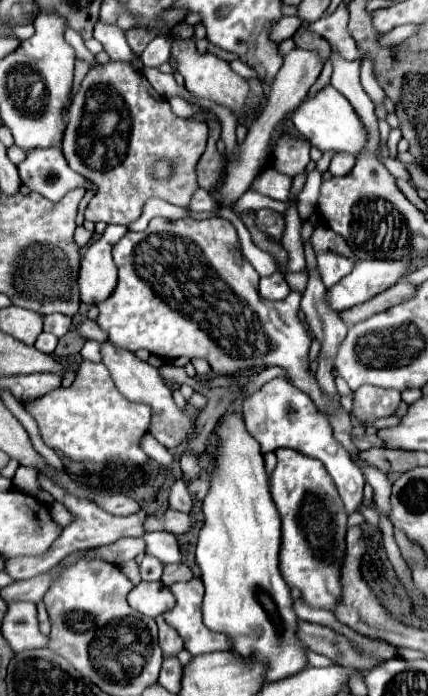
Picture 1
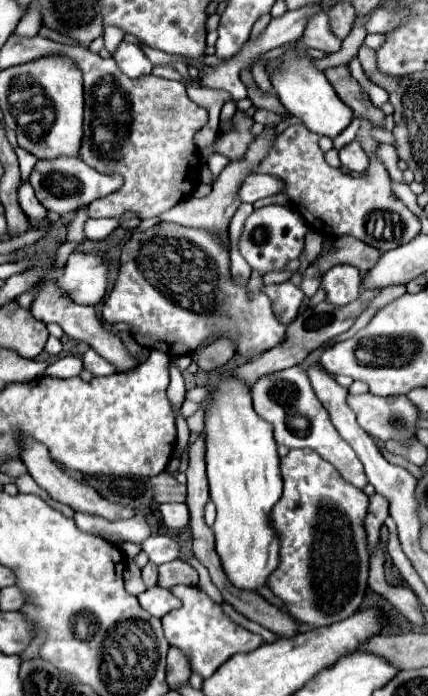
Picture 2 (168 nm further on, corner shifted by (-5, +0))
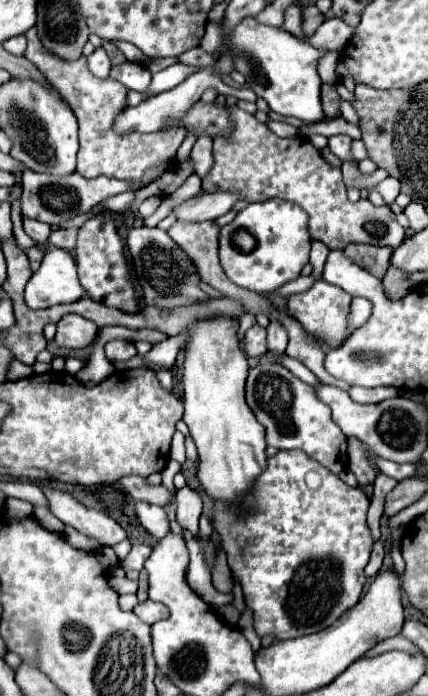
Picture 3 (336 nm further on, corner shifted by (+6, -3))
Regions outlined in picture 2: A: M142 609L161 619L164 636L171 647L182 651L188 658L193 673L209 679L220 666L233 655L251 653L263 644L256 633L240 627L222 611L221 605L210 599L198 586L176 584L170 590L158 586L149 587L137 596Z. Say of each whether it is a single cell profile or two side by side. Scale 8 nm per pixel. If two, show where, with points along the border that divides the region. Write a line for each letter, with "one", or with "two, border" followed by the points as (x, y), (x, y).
A: two, border (168, 590), (180, 601), (180, 605), (160, 618)

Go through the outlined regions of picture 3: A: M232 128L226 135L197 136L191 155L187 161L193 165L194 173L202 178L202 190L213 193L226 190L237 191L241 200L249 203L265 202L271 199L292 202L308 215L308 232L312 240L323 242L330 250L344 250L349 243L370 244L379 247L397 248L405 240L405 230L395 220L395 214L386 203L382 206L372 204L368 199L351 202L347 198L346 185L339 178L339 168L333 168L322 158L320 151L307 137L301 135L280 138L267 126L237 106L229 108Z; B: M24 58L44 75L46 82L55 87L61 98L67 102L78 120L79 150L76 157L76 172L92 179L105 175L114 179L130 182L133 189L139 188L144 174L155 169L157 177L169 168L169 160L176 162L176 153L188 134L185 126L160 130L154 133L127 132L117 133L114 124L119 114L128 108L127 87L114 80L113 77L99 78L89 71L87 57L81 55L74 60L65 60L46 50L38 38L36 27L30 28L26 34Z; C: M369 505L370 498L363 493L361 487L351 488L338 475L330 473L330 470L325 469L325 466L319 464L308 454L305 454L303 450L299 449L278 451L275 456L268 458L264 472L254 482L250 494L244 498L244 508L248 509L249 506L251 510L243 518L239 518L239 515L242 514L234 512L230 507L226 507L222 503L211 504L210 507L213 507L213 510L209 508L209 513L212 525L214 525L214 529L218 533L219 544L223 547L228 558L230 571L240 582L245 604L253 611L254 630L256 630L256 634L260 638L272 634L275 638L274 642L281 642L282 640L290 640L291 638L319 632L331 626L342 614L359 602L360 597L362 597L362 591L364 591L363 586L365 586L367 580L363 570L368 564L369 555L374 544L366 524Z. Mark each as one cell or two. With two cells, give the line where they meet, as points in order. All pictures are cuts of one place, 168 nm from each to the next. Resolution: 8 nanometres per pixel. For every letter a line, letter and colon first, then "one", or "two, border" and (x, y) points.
A: two, border (214, 136), (211, 143), (213, 162), (204, 179)
B: one
C: one

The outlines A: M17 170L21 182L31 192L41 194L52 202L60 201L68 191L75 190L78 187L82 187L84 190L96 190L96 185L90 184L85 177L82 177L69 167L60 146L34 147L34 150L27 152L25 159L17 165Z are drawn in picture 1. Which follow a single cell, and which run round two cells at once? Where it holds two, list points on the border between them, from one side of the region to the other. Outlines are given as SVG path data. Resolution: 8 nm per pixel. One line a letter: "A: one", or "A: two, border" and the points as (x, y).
A: one

